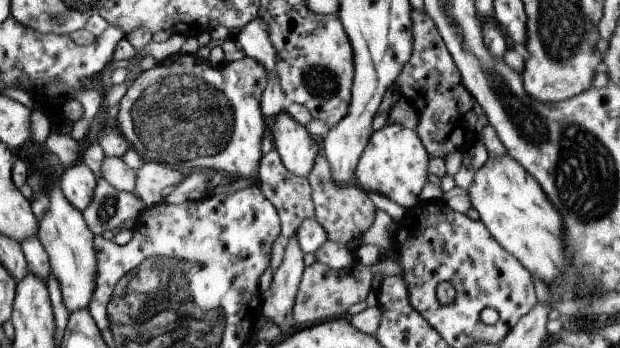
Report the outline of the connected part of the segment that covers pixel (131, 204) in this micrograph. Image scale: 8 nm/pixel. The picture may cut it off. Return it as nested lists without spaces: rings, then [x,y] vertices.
[[[100,178],[93,200],[83,211],[83,218],[94,235],[102,235],[104,232],[116,232],[126,220],[136,220],[145,208],[134,193],[118,191]]]

